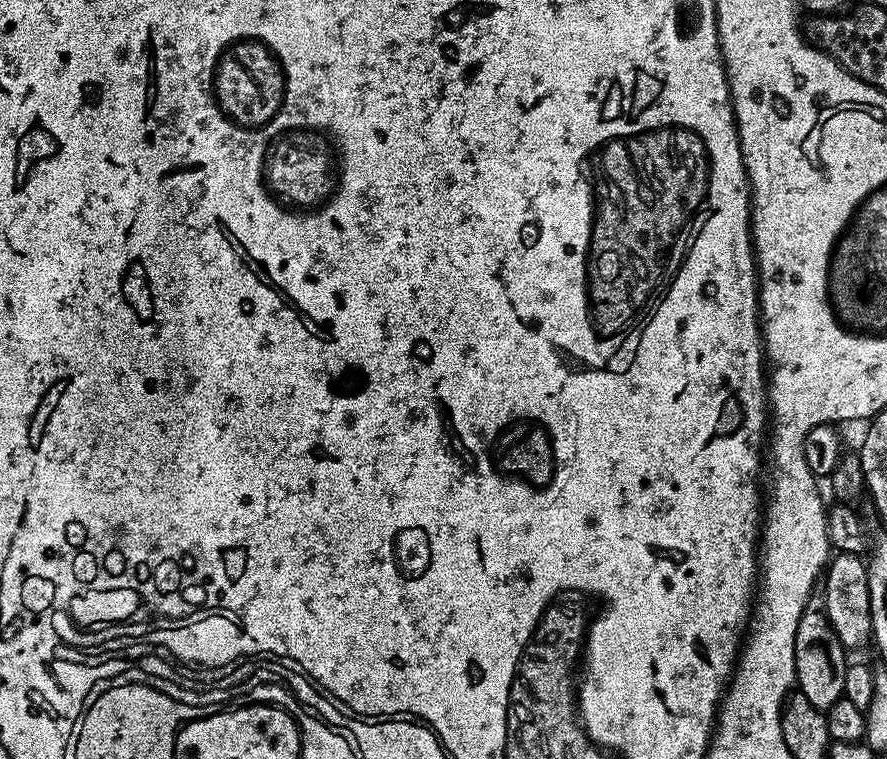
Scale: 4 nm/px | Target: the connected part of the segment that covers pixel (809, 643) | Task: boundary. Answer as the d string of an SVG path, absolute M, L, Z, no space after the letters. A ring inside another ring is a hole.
M813 594L808 599L808 605L802 610L802 618L798 622L798 634L794 638L795 687L809 700L810 706L826 710L843 697L846 670L850 663L849 657L846 658L844 655L846 655L845 646L826 614L823 595Z

